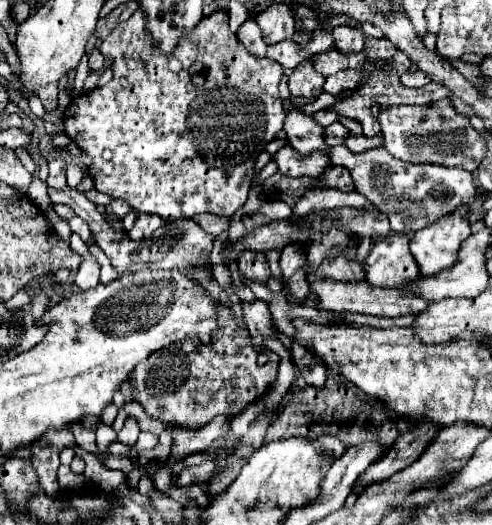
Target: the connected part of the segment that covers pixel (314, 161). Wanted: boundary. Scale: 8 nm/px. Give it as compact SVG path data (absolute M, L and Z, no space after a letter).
M283 147L273 155L273 161L277 163L281 175L289 175L289 177L301 177L301 175L309 175L309 177L319 177L325 167L329 165L329 157L325 151L315 151L309 155L301 155L297 153L293 147Z

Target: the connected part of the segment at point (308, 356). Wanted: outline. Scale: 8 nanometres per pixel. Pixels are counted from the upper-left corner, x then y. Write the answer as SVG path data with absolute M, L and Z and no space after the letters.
M293 339L291 355L307 385L313 385L313 387L325 385L325 379L327 379L325 363L319 357L315 357L307 347L303 347L303 343L299 339Z

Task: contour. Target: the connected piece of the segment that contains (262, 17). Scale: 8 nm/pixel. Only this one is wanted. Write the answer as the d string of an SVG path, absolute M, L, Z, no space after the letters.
M273 3L269 9L261 11L255 21L263 31L263 41L267 45L275 45L285 39L293 39L295 33L295 19L287 5Z

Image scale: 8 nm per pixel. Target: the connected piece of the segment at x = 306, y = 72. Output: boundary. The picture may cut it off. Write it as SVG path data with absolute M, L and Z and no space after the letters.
M313 59L301 61L293 75L289 77L289 91L293 97L303 97L303 99L317 99L323 93L325 85L325 75L317 73L313 67Z

